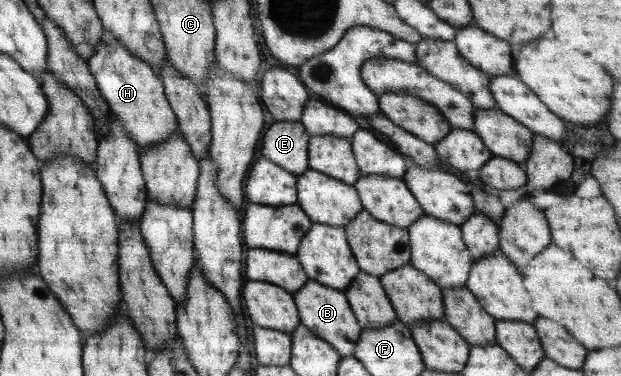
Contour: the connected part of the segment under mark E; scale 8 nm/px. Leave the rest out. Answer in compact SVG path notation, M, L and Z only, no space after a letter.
M274 120L262 136L260 152L266 161L298 177L308 169L309 137L299 121Z

